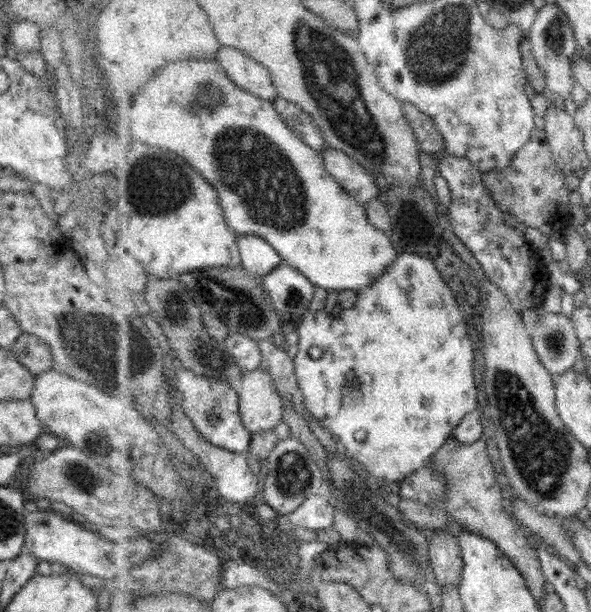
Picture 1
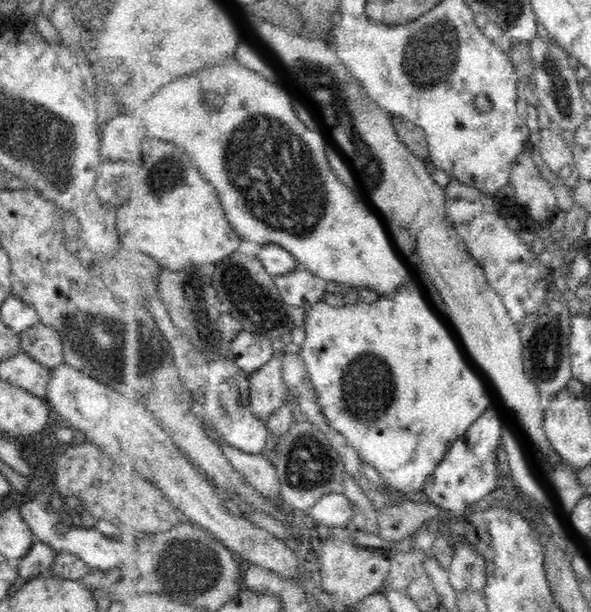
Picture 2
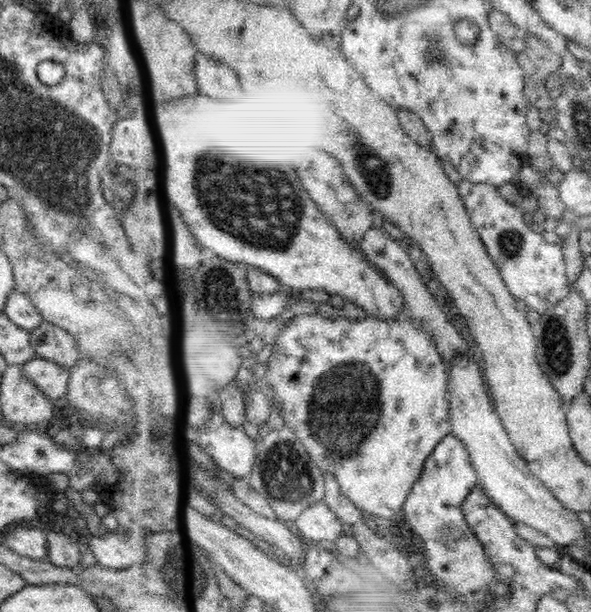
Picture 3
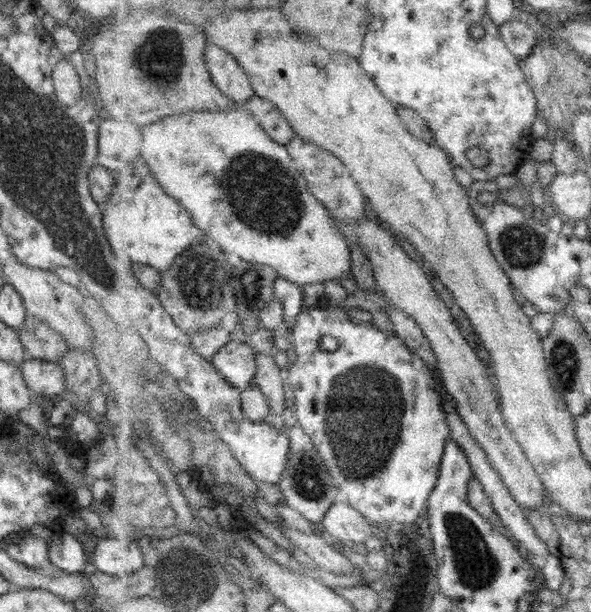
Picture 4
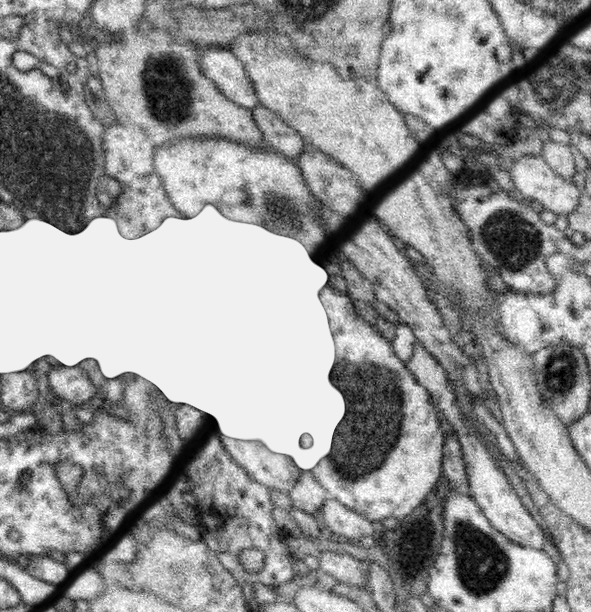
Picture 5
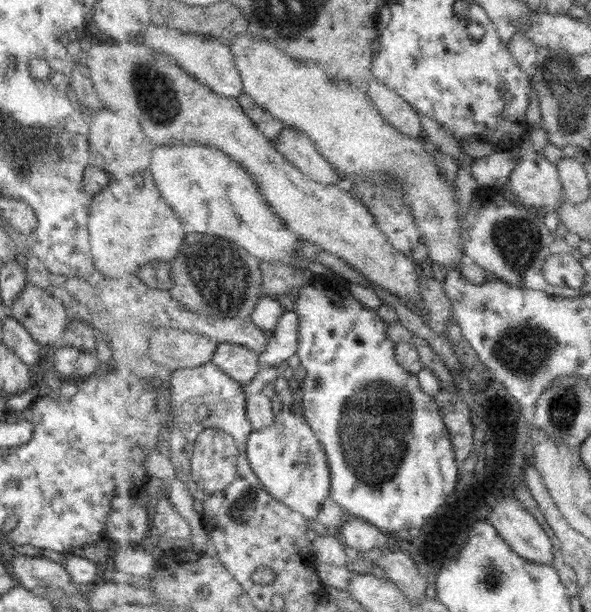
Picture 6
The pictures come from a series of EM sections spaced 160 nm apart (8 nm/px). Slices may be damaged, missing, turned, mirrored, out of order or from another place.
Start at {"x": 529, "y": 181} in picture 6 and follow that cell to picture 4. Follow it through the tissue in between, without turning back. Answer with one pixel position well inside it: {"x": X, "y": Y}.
{"x": 574, "y": 195}

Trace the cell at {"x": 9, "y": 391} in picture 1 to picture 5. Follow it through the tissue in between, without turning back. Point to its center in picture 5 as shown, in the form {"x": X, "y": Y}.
{"x": 67, "y": 384}

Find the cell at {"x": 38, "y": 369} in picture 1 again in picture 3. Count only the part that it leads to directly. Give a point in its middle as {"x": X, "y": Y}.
{"x": 48, "y": 342}

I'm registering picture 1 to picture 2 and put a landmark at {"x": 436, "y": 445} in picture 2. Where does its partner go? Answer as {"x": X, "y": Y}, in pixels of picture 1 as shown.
{"x": 420, "y": 456}

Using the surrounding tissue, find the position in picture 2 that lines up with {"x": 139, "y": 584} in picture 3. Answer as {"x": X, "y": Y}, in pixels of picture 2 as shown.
{"x": 130, "y": 583}

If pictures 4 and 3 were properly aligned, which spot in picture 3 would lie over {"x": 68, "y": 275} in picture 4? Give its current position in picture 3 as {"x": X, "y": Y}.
{"x": 80, "y": 273}

